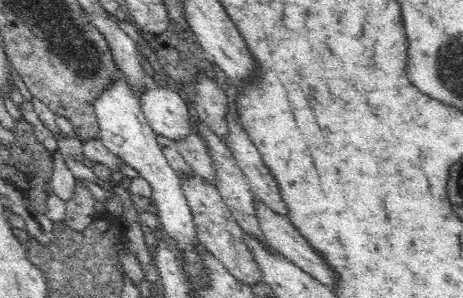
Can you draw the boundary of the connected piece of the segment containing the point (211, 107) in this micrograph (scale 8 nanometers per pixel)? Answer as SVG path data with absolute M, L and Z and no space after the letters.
M199 71L198 75L195 84L192 85L196 92L193 98L196 118L224 139L227 133L225 117L229 105L225 91L214 79L211 81L205 72Z

